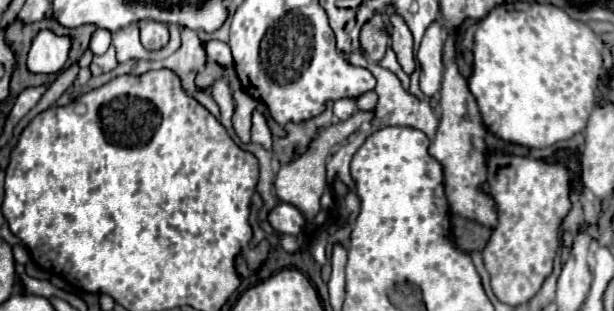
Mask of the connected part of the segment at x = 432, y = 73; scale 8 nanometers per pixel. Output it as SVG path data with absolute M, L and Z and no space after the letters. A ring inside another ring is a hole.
M438 22L428 28L424 34L422 46L418 50L418 62L420 62L420 90L426 98L434 98L440 92L442 86L442 72L444 72L444 34Z

